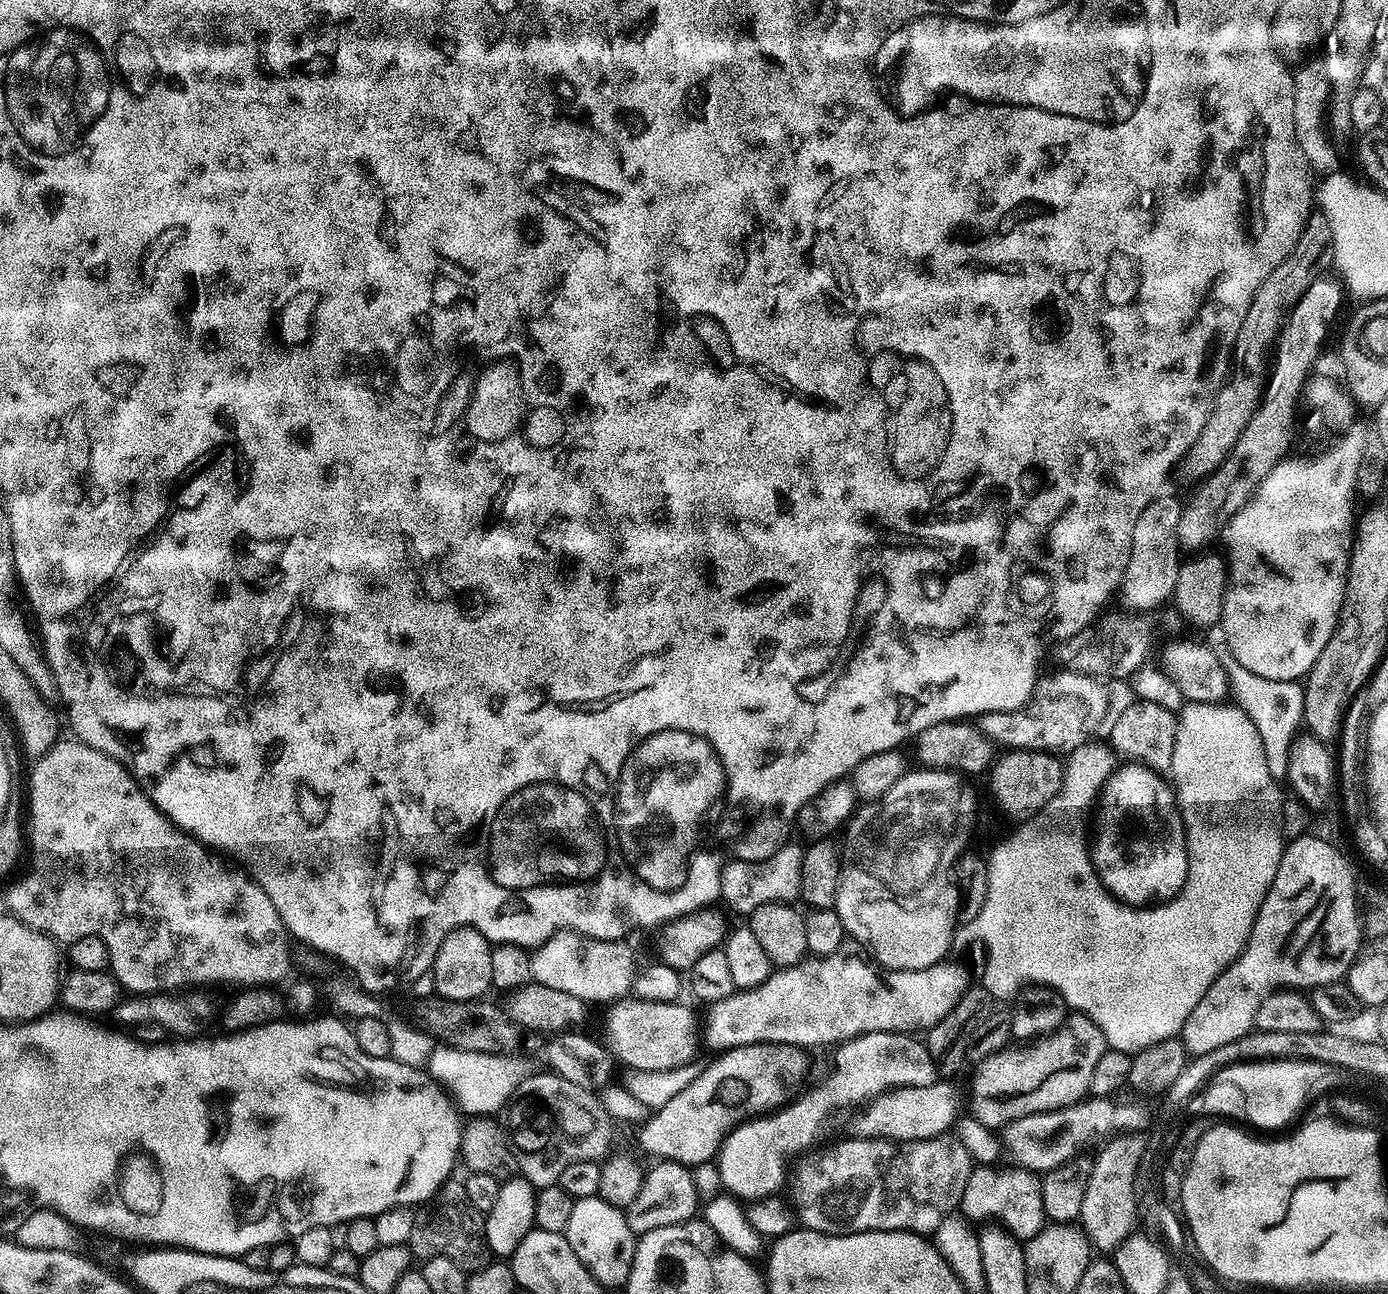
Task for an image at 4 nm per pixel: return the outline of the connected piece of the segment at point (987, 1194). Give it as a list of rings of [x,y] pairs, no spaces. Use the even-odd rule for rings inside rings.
[[[978,1166],[973,1169],[970,1174],[970,1182],[966,1182],[966,1190],[962,1194],[960,1199],[959,1211],[962,1213],[963,1219],[968,1222],[975,1222],[974,1220],[988,1220],[984,1222],[995,1222],[997,1225],[1002,1226],[1005,1232],[1011,1233],[1016,1237],[1017,1240],[1021,1242],[1027,1242],[1030,1238],[1034,1238],[1038,1235],[1042,1229],[1046,1226],[1046,1217],[1044,1214],[1044,1207],[1042,1206],[1042,1190],[1040,1189],[1042,1180],[1037,1173],[1029,1172],[1027,1169],[1022,1167],[1012,1167],[1012,1168],[1000,1168],[1001,1166]]]

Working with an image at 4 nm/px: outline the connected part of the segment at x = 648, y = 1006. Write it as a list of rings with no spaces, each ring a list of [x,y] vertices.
[[[621,998],[607,1009],[608,1017],[604,1020],[604,1032],[608,1035],[606,1047],[617,1061],[626,1064],[637,1072],[673,1071],[676,1067],[686,1066],[697,1059],[696,1052],[702,1048],[702,1024],[684,1005],[684,1002],[646,1002],[635,998]]]

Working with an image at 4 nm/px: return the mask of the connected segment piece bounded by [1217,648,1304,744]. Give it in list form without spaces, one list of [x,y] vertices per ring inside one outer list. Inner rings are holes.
[[[1226,648],[1221,649],[1217,656],[1227,672],[1229,691],[1233,701],[1248,717],[1256,716],[1254,726],[1257,727],[1258,734],[1280,732],[1280,744],[1292,744],[1303,723],[1303,685],[1299,681],[1276,680],[1252,674],[1250,670],[1239,665],[1238,660]]]

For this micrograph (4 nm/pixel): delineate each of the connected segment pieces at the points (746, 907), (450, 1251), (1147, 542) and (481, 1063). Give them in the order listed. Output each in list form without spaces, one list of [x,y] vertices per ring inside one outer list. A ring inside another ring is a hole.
[[[795,842],[784,844],[770,858],[765,860],[729,859],[724,869],[719,869],[721,901],[728,903],[729,913],[737,912],[740,918],[747,918],[758,906],[792,902],[800,895],[800,867],[804,857],[804,848]]]
[[[450,1178],[444,1183],[444,1187],[432,1197],[431,1208],[432,1213],[425,1220],[423,1217],[422,1232],[424,1228],[424,1240],[432,1247],[431,1251],[435,1255],[450,1258],[450,1262],[458,1262],[460,1269],[469,1274],[489,1263],[490,1253],[484,1237],[485,1213],[470,1206],[470,1198],[466,1198],[466,1190],[459,1179]]]
[[[1161,494],[1138,514],[1130,546],[1130,562],[1124,571],[1122,597],[1129,609],[1153,610],[1175,593],[1178,570],[1182,563],[1182,549],[1178,542],[1178,522],[1182,501],[1176,496]],[[1181,555],[1181,556],[1180,556]]]
[[[438,1044],[426,1063],[427,1071],[433,1079],[443,1084],[457,1102],[460,1110],[468,1116],[490,1116],[501,1111],[511,1094],[519,1086],[524,1071],[506,1054],[493,1052],[466,1051],[452,1045]]]

